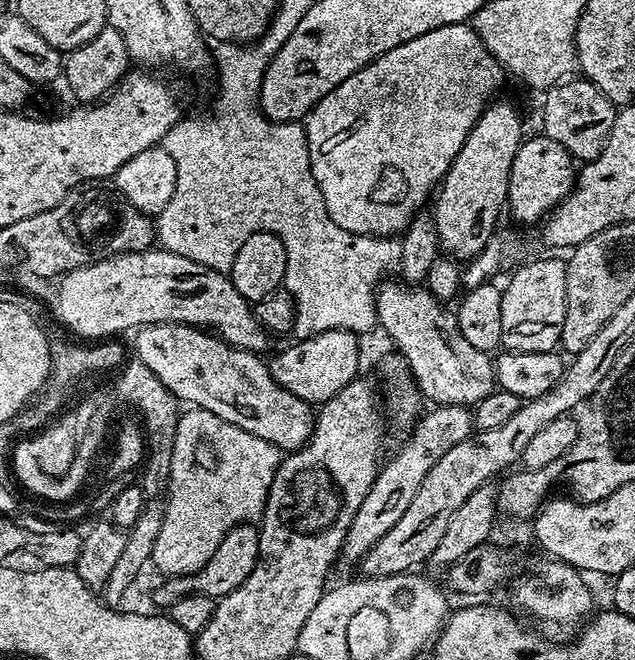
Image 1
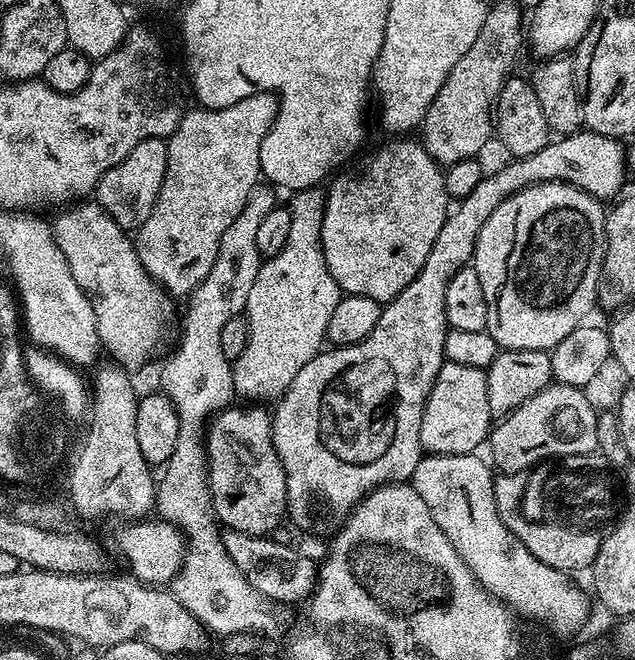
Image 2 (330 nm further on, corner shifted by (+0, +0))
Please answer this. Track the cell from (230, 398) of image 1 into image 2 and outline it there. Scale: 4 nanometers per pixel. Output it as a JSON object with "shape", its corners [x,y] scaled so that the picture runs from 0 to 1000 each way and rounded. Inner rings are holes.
{"shape":[[[120,306],[102,314],[80,335],[82,362],[98,379],[104,397],[110,403],[110,415],[117,415],[117,427],[129,433],[139,448],[142,464],[148,464],[148,482],[154,512],[165,535],[172,533],[175,544],[197,559],[208,561],[213,552],[227,552],[252,527],[258,508],[265,503],[265,489],[271,485],[272,450],[260,442],[258,435],[244,424],[224,403],[214,383],[209,359],[197,347],[173,330],[162,315],[150,306]]]}

